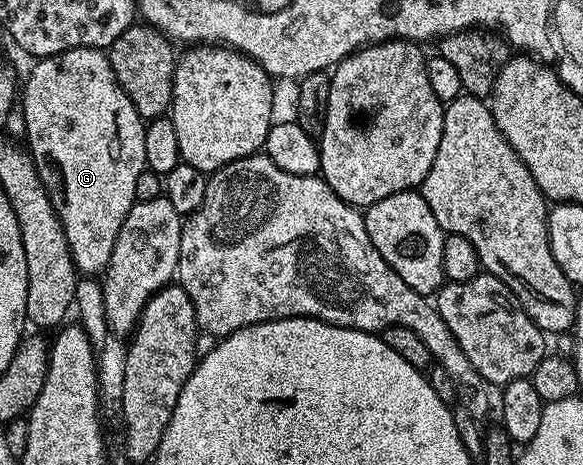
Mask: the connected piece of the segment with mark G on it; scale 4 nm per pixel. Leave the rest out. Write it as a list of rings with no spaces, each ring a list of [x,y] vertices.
[[[72,49],[71,51],[63,51],[59,55],[42,57],[34,65],[37,66],[30,71],[29,78],[26,81],[24,78],[23,92],[19,97],[19,104],[26,117],[26,135],[24,140],[27,142],[27,150],[34,161],[35,167],[38,169],[39,179],[42,180],[43,187],[50,197],[51,207],[54,208],[55,215],[58,216],[59,223],[62,224],[63,235],[66,236],[67,247],[70,248],[70,254],[76,265],[77,273],[81,275],[84,275],[84,273],[101,275],[104,274],[107,263],[111,259],[111,251],[115,249],[115,239],[119,235],[119,227],[123,227],[123,219],[127,219],[131,207],[139,197],[137,184],[141,181],[141,173],[144,174],[146,172],[145,156],[143,155],[143,135],[145,134],[146,122],[135,111],[131,99],[127,99],[123,87],[119,87],[119,83],[115,79],[115,71],[111,67],[108,56],[102,50]]]

